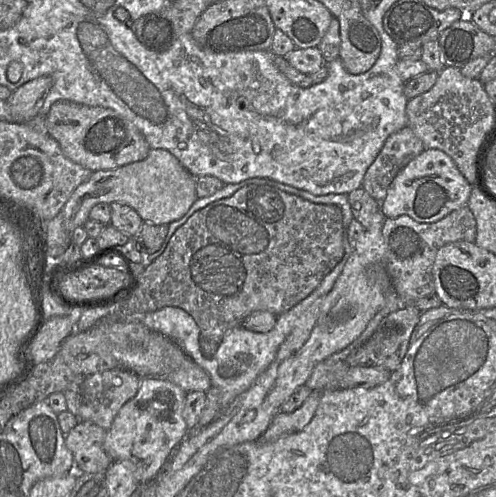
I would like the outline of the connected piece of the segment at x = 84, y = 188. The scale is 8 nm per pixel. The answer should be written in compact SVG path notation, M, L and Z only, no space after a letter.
M150 149L147 157L138 162L130 163L113 170L99 170L92 173L87 182L79 185L62 208L65 229L72 233L77 227L83 226L89 220L91 209L100 203L119 203L134 209L145 223L168 225L186 215L197 199L196 177L191 175L176 157L163 149Z

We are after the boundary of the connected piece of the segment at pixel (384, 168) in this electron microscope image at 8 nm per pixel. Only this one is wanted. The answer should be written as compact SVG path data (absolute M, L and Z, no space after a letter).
M409 126L391 134L367 169L362 187L376 201L383 202L397 174L423 151L422 141Z

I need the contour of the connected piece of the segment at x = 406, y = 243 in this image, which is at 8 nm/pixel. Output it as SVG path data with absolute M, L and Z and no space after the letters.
M464 206L433 223L420 223L407 215L386 218L381 231L386 243L385 269L402 304L409 304L436 295L432 269L438 250L457 241L475 243L477 225L471 210Z

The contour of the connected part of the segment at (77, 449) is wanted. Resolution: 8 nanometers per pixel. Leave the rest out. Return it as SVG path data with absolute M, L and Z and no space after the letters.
M79 420L65 436L66 446L73 455L77 472L106 473L113 462L103 447L106 432L94 423Z

